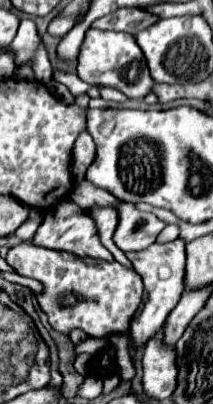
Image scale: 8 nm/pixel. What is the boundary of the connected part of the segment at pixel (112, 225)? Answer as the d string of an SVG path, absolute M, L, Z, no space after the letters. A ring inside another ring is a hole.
M93 207L91 213L93 213L95 225L97 225L97 229L99 229L101 243L111 251L111 255L115 257L115 261L119 261L119 263L125 265L125 267L132 268L132 264L129 263L129 259L125 257L125 253L113 243L113 233L115 233L117 223L119 223L119 213L117 213L117 209L113 209L113 207Z

